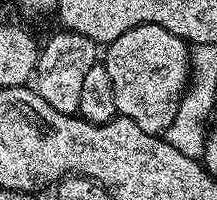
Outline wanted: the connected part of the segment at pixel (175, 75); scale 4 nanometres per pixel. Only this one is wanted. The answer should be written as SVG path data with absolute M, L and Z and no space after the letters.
M141 24L113 40L105 49L104 63L112 77L118 115L127 116L145 132L165 133L186 92L190 53L187 41L155 24Z

